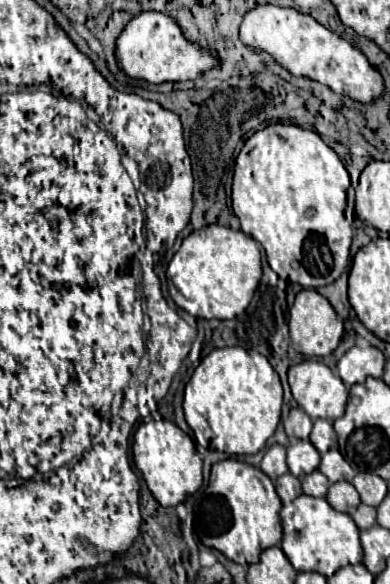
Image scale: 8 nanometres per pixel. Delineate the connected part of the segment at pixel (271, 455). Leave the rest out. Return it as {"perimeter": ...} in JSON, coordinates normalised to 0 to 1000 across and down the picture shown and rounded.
{"perimeter":[[[713,759],[697,762],[697,765],[682,772],[682,779],[677,779],[667,800],[672,800],[672,807],[677,807],[697,824],[708,824],[718,813],[738,810],[733,765],[723,765],[723,762],[713,762]]]}

